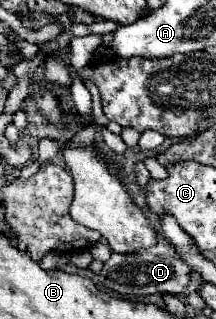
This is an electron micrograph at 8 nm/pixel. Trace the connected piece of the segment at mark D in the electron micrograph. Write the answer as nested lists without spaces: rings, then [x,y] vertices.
[[[164,237],[156,239],[154,247],[146,247],[134,253],[112,253],[110,261],[104,263],[102,273],[98,275],[100,283],[120,295],[152,295],[152,293],[184,293],[192,275],[192,267],[174,253],[174,247]]]

